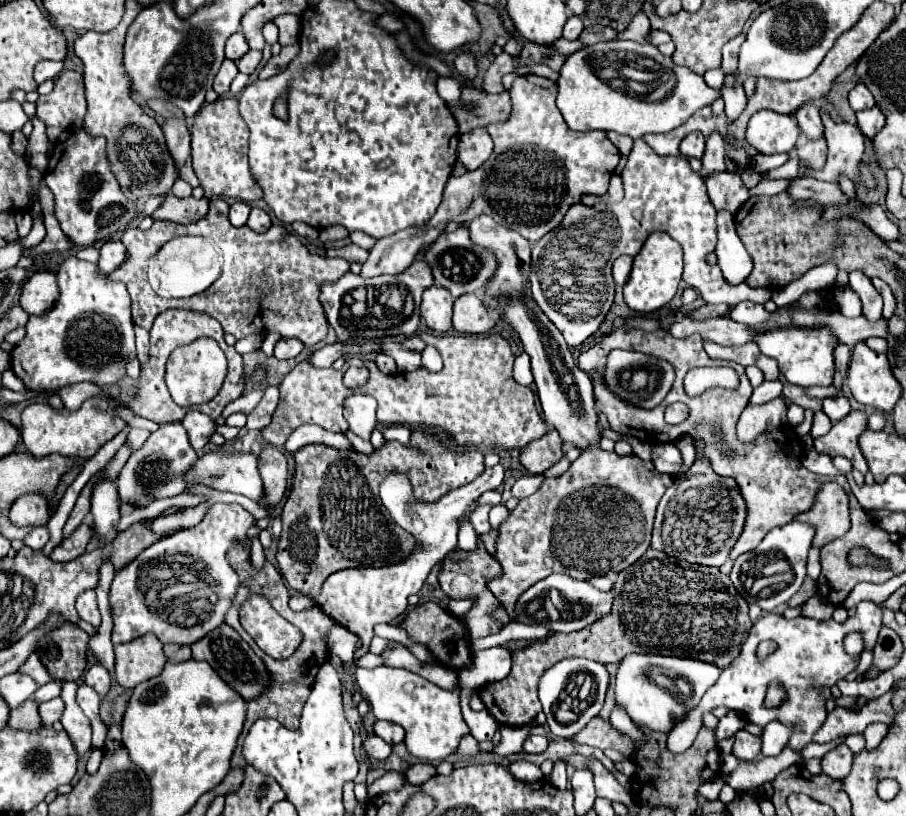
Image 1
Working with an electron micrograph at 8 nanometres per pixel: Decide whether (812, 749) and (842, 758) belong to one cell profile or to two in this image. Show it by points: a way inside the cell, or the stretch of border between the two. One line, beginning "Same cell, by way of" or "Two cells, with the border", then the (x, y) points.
Two cells, with the border (821, 759), (826, 753), (828, 753), (828, 751), (835, 749), (839, 744), (842, 744), (844, 742)

